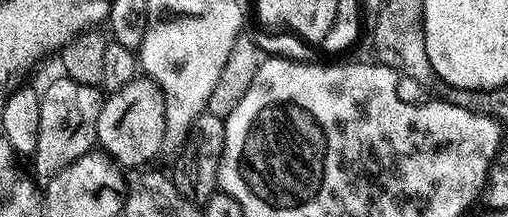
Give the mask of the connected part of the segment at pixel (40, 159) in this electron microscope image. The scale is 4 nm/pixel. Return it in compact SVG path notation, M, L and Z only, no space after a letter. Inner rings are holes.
M65 75L59 76L40 95L40 123L37 147L32 156L33 174L42 181L68 168L78 157L87 155L97 146L96 126L102 95L96 87L78 84ZM100 94L100 95L99 95Z

